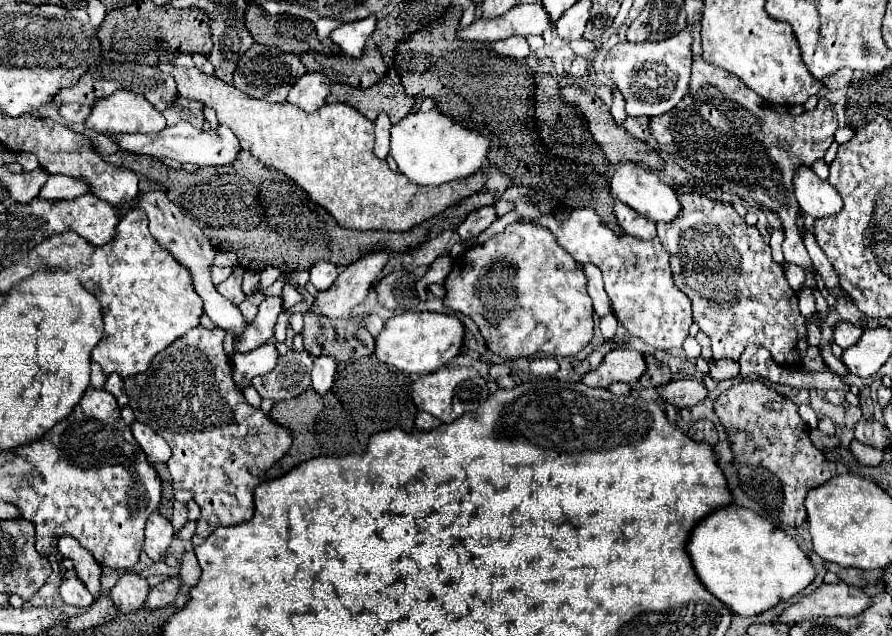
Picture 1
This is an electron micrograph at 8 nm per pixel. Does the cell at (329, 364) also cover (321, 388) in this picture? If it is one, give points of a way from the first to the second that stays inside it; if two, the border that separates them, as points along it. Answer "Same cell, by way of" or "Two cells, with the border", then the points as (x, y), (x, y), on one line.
Same cell, by way of (326, 376)

